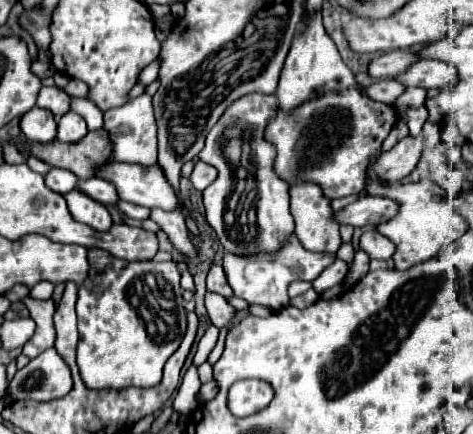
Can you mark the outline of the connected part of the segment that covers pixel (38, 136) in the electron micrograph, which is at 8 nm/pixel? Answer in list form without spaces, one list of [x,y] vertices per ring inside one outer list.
[[[34,106],[32,110],[28,110],[22,116],[20,128],[30,142],[48,144],[48,142],[56,140],[56,120],[54,120],[52,112],[38,108],[38,106]]]

